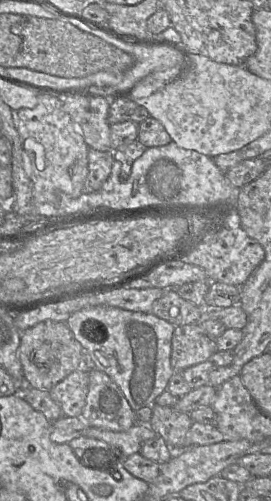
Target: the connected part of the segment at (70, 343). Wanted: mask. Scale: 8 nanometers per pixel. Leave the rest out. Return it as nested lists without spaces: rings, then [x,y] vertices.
[[[48,320],[21,333],[18,357],[22,365],[25,385],[49,391],[82,365],[85,351],[66,322]]]

